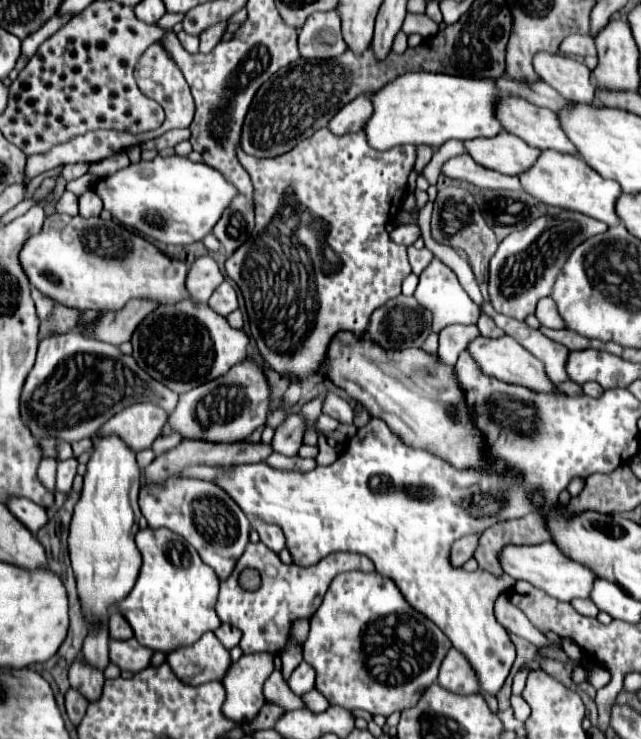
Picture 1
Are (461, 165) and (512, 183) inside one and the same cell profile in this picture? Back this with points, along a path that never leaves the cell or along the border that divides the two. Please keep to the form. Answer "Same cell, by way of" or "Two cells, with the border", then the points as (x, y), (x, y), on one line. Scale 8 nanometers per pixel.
Same cell, by way of (484, 179)

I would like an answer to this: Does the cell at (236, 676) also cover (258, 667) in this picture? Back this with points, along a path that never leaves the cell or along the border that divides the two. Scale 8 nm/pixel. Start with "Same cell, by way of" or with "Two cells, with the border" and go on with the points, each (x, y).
Same cell, by way of (247, 675)

